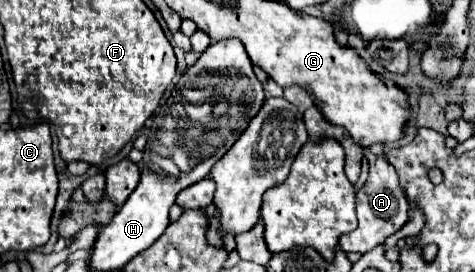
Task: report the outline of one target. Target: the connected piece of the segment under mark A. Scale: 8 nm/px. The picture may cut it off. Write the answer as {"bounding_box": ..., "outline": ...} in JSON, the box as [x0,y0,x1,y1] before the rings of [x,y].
{"bounding_box":[339,154,409,254],"outline":[[[369,154],[369,166],[371,166],[369,178],[357,190],[355,212],[357,212],[357,218],[359,218],[359,226],[357,226],[357,230],[341,236],[339,246],[341,246],[343,252],[359,252],[359,254],[369,252],[371,248],[383,244],[385,238],[395,234],[409,218],[407,216],[409,202],[407,202],[403,188],[399,186],[399,178],[397,178],[395,168],[385,160],[385,156],[373,156],[373,154]]]}

